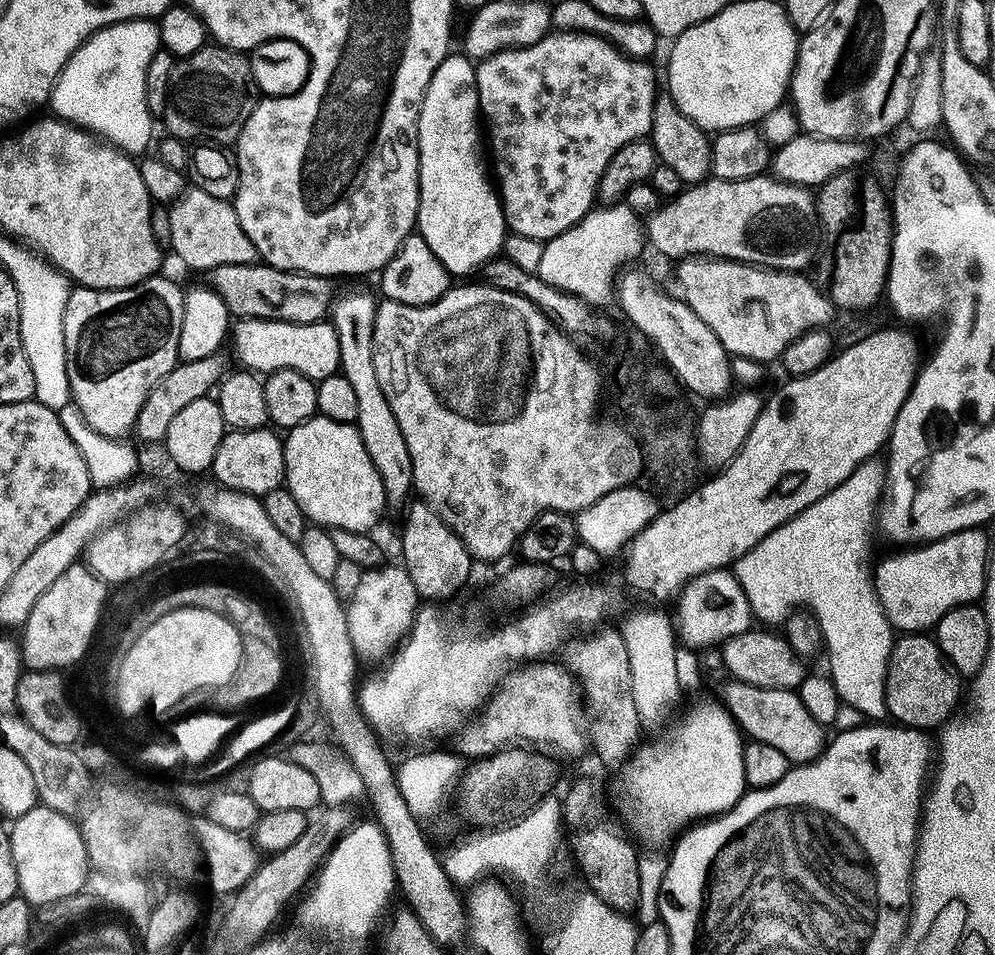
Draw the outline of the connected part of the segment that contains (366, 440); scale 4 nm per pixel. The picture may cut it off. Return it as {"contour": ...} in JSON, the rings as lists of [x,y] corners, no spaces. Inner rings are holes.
{"contour":[[[368,292],[337,295],[331,302],[330,323],[338,336],[339,375],[350,382],[354,395],[358,397],[358,414],[354,423],[360,431],[362,446],[366,446],[366,454],[370,454],[370,462],[374,462],[378,478],[382,478],[387,507],[403,509],[409,499],[407,496],[414,492],[412,463],[410,450],[406,450],[406,438],[402,438],[402,430],[398,426],[398,418],[394,418],[394,410],[390,410],[390,402],[386,402],[386,394],[382,394],[382,386],[378,386],[378,374],[374,374],[374,318],[377,303],[377,297],[372,297]]]}

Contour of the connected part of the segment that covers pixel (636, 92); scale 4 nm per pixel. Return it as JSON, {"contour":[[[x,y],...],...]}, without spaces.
{"contour":[[[552,30],[538,42],[534,42],[532,46],[507,48],[476,64],[476,93],[480,103],[479,115],[482,117],[482,128],[486,133],[487,147],[488,144],[492,147],[492,156],[490,152],[491,163],[492,160],[496,163],[494,176],[498,181],[500,203],[504,205],[504,222],[513,233],[547,242],[555,239],[564,231],[570,230],[588,212],[591,212],[594,208],[592,200],[597,199],[596,187],[604,176],[606,166],[614,158],[614,154],[630,142],[645,139],[651,130],[651,118],[658,88],[656,88],[656,72],[648,63],[647,59],[626,55],[608,40],[603,40],[601,36],[591,36],[588,32],[557,32]]]}

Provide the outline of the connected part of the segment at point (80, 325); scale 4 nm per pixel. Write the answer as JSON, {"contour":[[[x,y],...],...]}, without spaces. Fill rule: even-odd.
{"contour":[[[157,274],[148,277],[140,284],[135,284],[129,288],[85,288],[76,286],[68,293],[66,310],[64,311],[64,321],[62,322],[62,334],[64,335],[64,354],[66,356],[66,378],[68,379],[68,391],[71,403],[81,412],[82,418],[97,431],[98,434],[113,438],[127,437],[135,426],[144,399],[150,394],[150,390],[159,383],[165,375],[171,372],[172,368],[178,364],[176,347],[178,346],[178,334],[182,326],[182,310],[184,309],[185,289],[179,288],[172,280],[167,280],[164,274]]]}

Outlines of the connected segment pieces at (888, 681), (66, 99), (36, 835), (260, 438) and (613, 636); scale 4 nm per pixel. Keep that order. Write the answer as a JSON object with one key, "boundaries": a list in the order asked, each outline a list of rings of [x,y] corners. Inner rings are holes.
{"boundaries":[[[[904,634],[895,641],[885,676],[887,715],[905,728],[936,730],[953,719],[962,677],[928,634]]],[[[127,20],[98,30],[81,43],[57,76],[50,97],[51,111],[122,152],[147,153],[153,143],[154,114],[146,102],[146,78],[150,58],[161,48],[160,29],[152,20]]],[[[43,806],[26,810],[11,821],[10,850],[19,895],[33,906],[58,902],[85,887],[90,861],[80,825],[71,815]]],[[[268,426],[254,430],[225,431],[222,442],[218,446],[218,454],[214,454],[210,476],[217,480],[213,481],[221,488],[238,490],[242,494],[261,498],[270,494],[270,490],[281,487],[286,480],[284,442],[281,433]]],[[[608,628],[605,632],[596,632],[593,636],[584,636],[581,640],[574,640],[575,638],[569,639],[562,648],[562,664],[568,671],[572,672],[573,675],[579,680],[580,690],[583,695],[583,705],[586,709],[587,719],[590,723],[587,725],[587,735],[590,737],[590,748],[596,751],[596,756],[605,764],[608,768],[613,770],[619,769],[623,765],[624,761],[632,755],[634,749],[637,747],[638,741],[641,739],[640,733],[642,733],[642,727],[638,718],[637,707],[634,706],[633,699],[633,675],[630,672],[630,661],[627,657],[626,642],[623,641],[621,633],[616,628]]]]}

